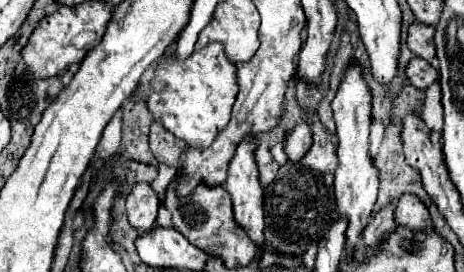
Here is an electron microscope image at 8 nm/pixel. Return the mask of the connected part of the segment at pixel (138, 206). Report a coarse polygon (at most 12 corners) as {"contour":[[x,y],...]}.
{"contour":[[148,182],[126,198],[130,224],[142,232],[156,222],[158,194]]}

